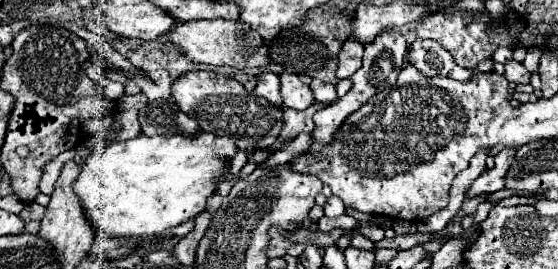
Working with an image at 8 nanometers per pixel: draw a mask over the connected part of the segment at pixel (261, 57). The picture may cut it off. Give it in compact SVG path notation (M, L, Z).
M191 20L191 22L179 22L169 32L169 40L195 64L211 64L211 66L229 66L235 70L243 68L255 68L255 66L267 66L269 64L269 48L261 42L261 36L257 32L251 32L249 26L239 24L235 20Z

